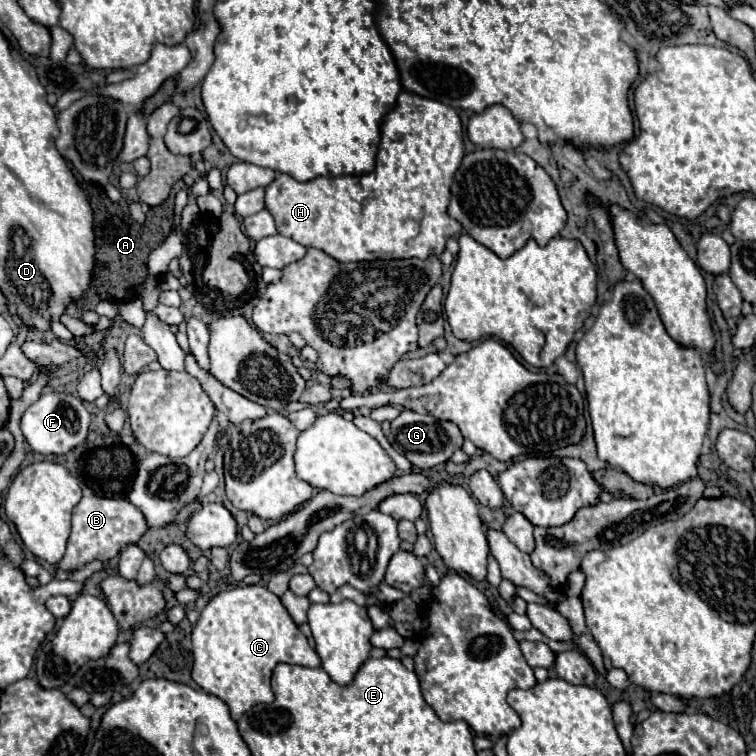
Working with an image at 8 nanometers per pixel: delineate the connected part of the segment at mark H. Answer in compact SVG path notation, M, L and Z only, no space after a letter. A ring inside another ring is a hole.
M401 92L399 98L397 98L397 104L395 108L383 118L383 124L381 124L381 144L379 144L379 152L377 152L377 166L373 172L365 174L365 176L339 176L339 178L313 178L309 182L297 182L293 176L289 174L279 174L269 186L267 186L267 194L265 194L265 204L267 204L267 210L273 214L275 218L275 224L277 224L277 230L279 234L283 236L289 236L293 238L295 242L307 246L307 248L319 248L323 252L327 252L331 258L339 260L339 262L359 262L359 260L397 260L397 258L421 258L425 260L427 256L435 254L439 256L443 250L445 250L445 242L453 236L459 236L461 234L461 224L451 218L447 214L447 206L449 206L449 200L451 200L451 184L453 184L453 176L461 164L465 156L465 144L463 144L463 126L461 126L461 120L459 120L459 114L451 108L451 106L445 106L437 100L431 100L431 98L421 98L413 92Z

